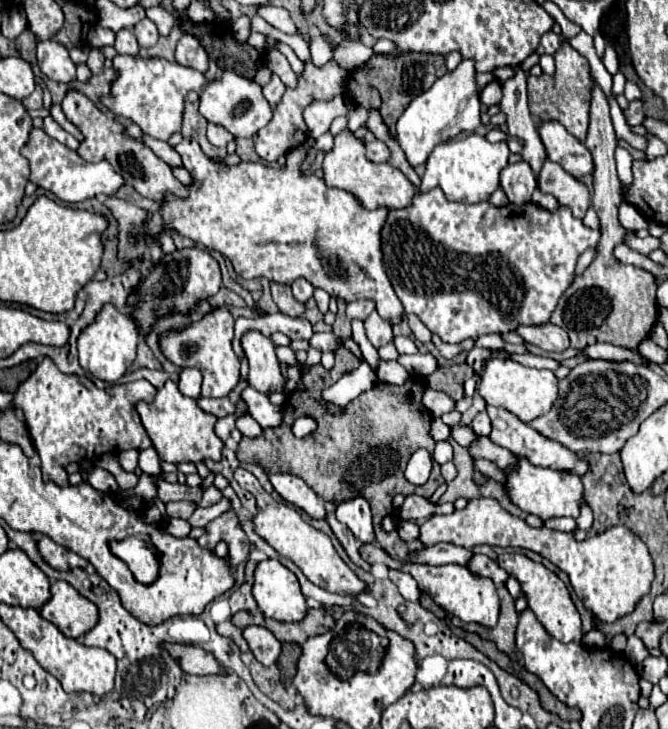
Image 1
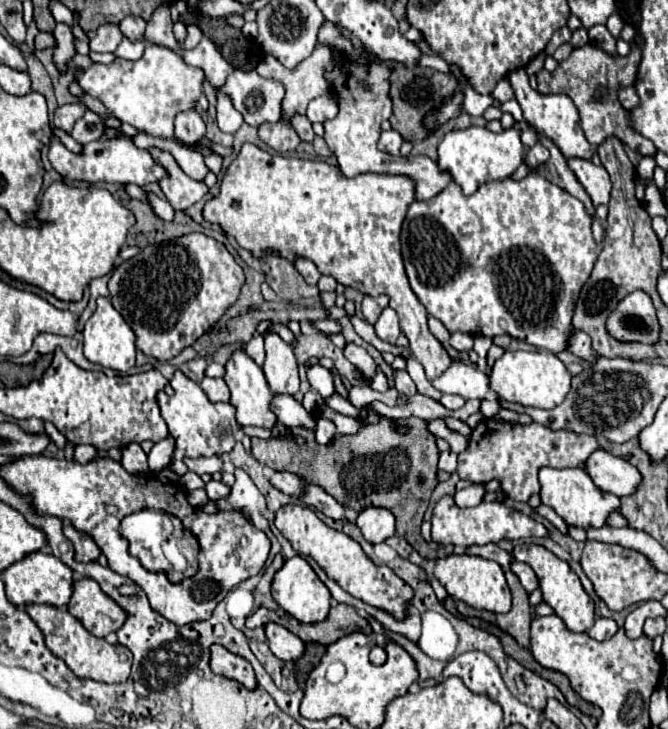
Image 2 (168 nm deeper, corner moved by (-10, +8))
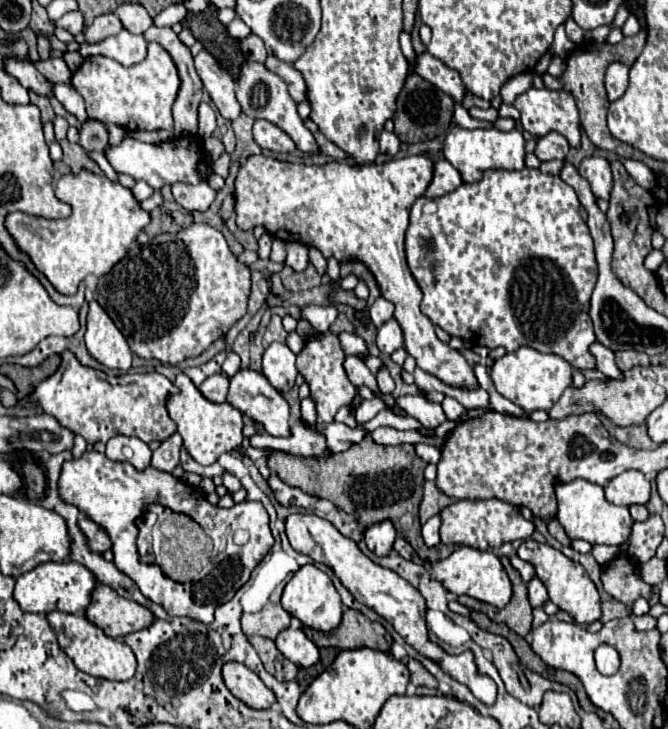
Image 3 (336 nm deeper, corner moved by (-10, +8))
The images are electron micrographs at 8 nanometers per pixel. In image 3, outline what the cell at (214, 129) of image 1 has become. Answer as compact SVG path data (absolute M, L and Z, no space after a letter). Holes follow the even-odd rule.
M200 51L194 57L194 63L196 63L196 71L204 83L204 89L208 91L210 99L214 101L214 105L218 107L222 117L234 121L242 113L240 103L234 93L234 87L236 87L234 79L218 65L218 61L208 51Z

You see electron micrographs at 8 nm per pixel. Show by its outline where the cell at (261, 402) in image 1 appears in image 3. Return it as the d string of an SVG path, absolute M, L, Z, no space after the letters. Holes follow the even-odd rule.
M328 423L328 425L316 425L316 429L326 437L326 447L332 453L346 451L350 445L362 441L368 431L364 427L348 427L344 423Z

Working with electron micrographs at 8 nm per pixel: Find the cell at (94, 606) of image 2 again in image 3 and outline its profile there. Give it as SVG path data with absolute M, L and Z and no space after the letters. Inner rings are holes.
M98 585L94 589L86 617L114 639L146 629L154 623L154 615L150 609L138 605L136 601L120 597L108 585Z

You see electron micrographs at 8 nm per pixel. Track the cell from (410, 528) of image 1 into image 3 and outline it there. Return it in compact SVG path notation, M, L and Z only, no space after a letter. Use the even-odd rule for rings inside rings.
M438 515L430 517L430 519L422 525L422 537L424 537L424 543L426 543L428 547L434 547L434 545L440 543L440 533L438 533L438 529L440 529L440 517L438 517Z

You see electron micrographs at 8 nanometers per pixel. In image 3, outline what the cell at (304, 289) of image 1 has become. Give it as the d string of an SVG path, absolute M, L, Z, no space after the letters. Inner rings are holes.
M288 241L286 253L286 265L290 265L294 271L304 271L308 267L308 247L300 241Z

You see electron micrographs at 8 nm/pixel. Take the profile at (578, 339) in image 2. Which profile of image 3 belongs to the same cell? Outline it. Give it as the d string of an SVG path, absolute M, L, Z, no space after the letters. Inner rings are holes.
M596 341L596 343L590 347L590 351L592 351L592 355L596 357L596 367L598 367L606 377L610 377L610 379L622 377L622 371L618 369L618 365L616 365L616 361L614 361L614 351L606 349L600 341Z

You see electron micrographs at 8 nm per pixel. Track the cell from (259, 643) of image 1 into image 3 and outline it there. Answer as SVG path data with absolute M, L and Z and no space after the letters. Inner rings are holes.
M284 629L276 637L276 647L298 667L312 667L320 659L316 645L304 635L302 629Z

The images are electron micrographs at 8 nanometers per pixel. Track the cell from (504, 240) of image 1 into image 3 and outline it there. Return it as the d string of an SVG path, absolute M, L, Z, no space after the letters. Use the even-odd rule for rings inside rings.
M530 167L522 171L486 169L478 183L464 183L438 199L416 199L406 229L406 259L424 293L422 313L452 337L490 349L504 347L508 353L526 345L540 353L560 355L574 369L596 369L590 353L596 337L588 315L590 295L598 279L594 241L580 217L576 191L560 177ZM494 253L504 263L498 277L492 275Z

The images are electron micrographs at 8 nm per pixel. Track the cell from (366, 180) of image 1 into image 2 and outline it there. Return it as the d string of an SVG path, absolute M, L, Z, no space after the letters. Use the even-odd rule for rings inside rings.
M348 61L340 71L328 73L328 81L338 95L340 113L324 123L326 143L330 151L338 159L338 167L346 177L356 177L362 173L384 173L384 175L406 175L414 181L416 199L428 201L438 195L452 177L448 173L440 173L436 161L428 157L394 157L378 149L380 139L380 123L392 115L392 101L388 95L388 75L390 69L374 63L354 63ZM362 85L370 85L370 91L364 91Z

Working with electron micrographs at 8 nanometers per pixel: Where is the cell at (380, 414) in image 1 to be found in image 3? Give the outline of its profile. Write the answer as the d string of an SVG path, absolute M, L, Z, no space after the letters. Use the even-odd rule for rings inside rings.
M370 435L362 439L362 443L352 445L350 449L336 453L332 457L294 457L282 451L272 451L268 457L270 471L278 473L278 477L302 489L308 495L328 499L338 509L354 515L362 527L376 525L378 521L392 521L398 535L404 537L420 559L424 561L440 561L438 547L426 547L420 535L420 521L418 521L418 537L416 537L416 519L418 519L418 505L422 501L422 485L424 485L424 469L426 463L416 457L414 445L396 445L384 447L376 445Z

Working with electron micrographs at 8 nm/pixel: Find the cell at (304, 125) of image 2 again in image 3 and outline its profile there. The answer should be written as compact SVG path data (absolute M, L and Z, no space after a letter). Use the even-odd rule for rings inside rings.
M246 61L242 65L240 79L238 79L238 89L236 89L236 97L238 97L240 105L242 105L242 111L248 117L252 117L252 119L266 119L266 121L278 125L282 131L286 131L292 137L292 141L296 143L296 147L300 151L304 151L304 153L320 153L318 143L314 141L312 133L304 127L304 121L302 121L302 117L296 111L296 103L288 95L286 83L276 73L268 71L264 67L264 63Z

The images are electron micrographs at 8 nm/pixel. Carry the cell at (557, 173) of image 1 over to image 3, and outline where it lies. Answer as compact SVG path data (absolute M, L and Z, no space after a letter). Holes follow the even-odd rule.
M588 157L580 163L578 173L588 179L592 193L600 199L608 199L612 191L612 173L610 163L604 157Z

